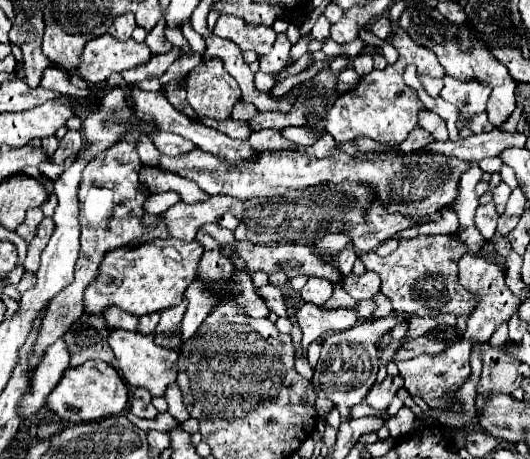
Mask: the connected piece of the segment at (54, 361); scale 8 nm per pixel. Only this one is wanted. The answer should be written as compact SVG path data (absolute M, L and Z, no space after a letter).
M60 337L50 345L42 357L42 363L34 369L34 393L22 401L22 419L34 415L46 403L46 395L62 379L64 371L70 367L70 351L66 349L64 339Z

